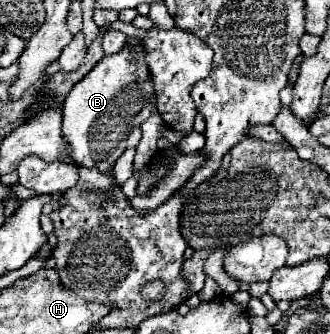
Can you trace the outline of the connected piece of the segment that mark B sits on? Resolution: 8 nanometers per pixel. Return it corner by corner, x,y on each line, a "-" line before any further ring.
129,39
135,43
137,53
141,57
137,57
137,63
129,61
129,45
123,47
123,53
117,53
115,57
105,55
91,73
87,73
65,97
63,101
63,139
67,141
69,149
69,157
71,163
77,167
95,167
99,169
99,173
111,173
115,161
123,155
125,147
127,147
127,137
131,133
133,127
141,125
149,115
151,115
151,97
153,97
153,83
151,83
151,75
149,69
145,65
145,49
143,43
139,39

